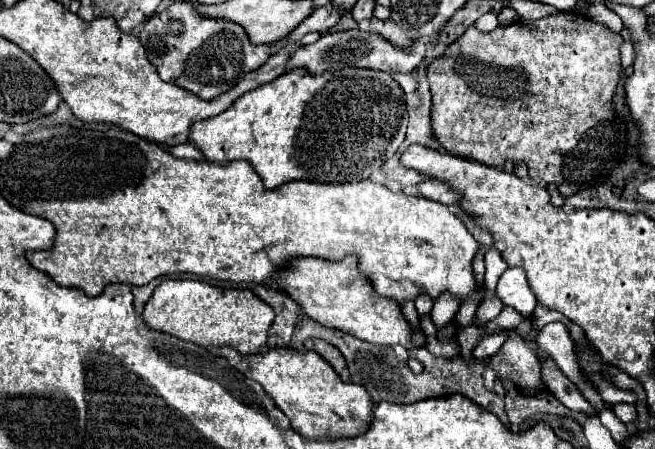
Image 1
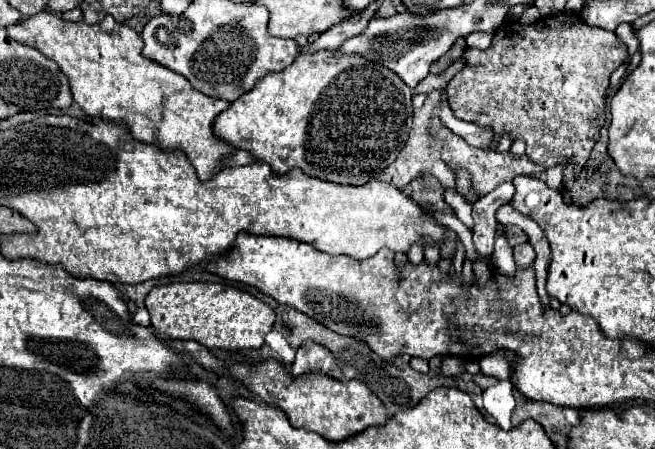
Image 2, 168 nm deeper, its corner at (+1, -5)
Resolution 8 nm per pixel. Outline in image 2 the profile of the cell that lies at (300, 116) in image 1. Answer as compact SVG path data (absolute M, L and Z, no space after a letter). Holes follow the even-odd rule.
M322 49L318 53L298 55L294 63L280 73L268 73L256 89L244 93L216 117L214 133L218 133L222 141L236 145L236 149L250 151L278 175L298 167L324 181L364 185L374 177L374 171L386 169L398 157L412 127L412 111L412 89L388 67L368 61L364 55Z

